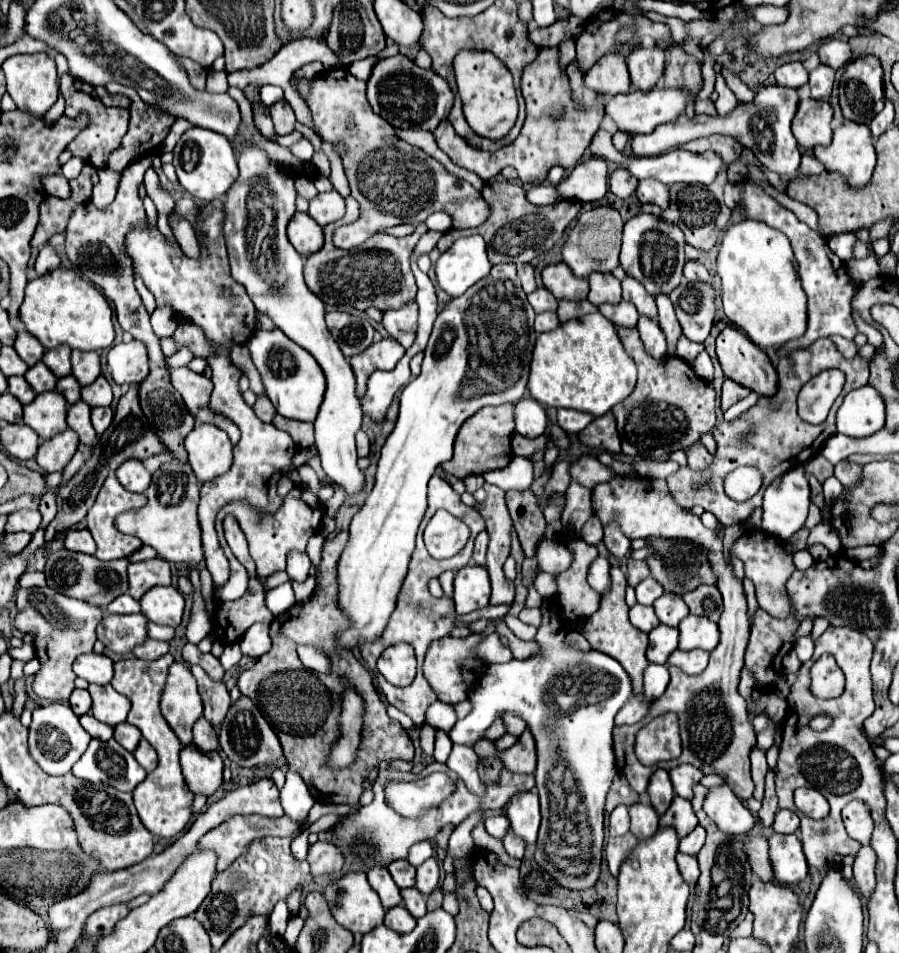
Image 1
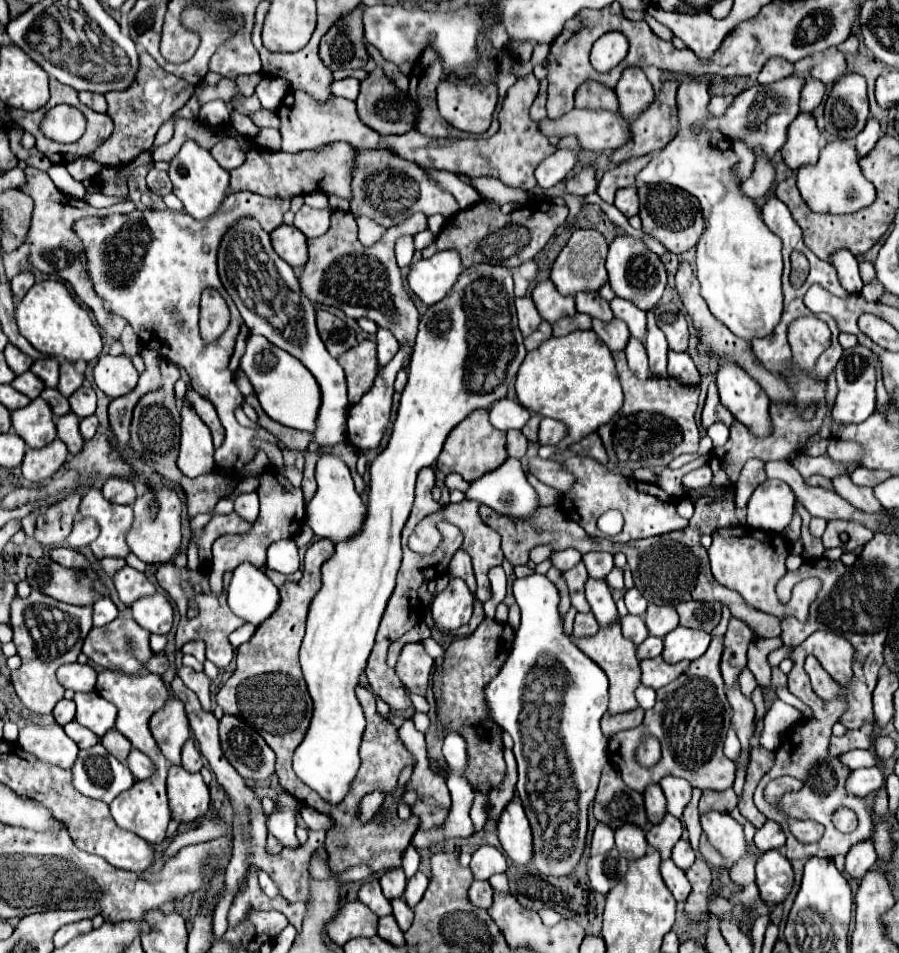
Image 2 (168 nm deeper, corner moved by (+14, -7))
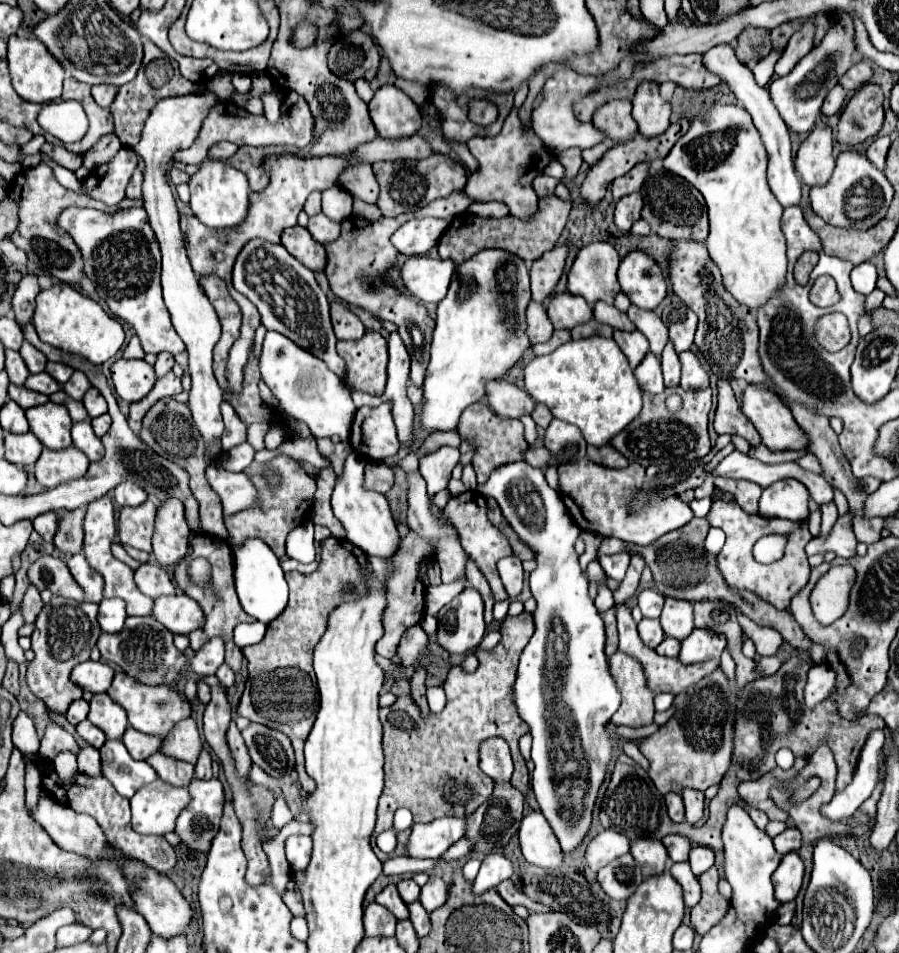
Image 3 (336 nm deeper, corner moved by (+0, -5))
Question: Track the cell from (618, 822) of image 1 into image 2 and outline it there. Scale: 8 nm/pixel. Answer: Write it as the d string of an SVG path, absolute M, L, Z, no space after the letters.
M597 824L595 832L593 832L593 840L591 840L591 856L595 854L605 854L613 848L613 830L605 824Z

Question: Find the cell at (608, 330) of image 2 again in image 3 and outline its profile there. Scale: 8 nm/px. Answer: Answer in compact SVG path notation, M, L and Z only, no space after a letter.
M615 330L613 340L619 344L623 354L627 356L631 368L637 368L637 364L643 360L643 354L649 350L649 342L643 334L639 334L639 330L633 330L633 332Z

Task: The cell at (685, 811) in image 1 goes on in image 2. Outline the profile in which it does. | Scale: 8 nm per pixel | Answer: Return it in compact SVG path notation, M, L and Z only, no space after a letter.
M667 814L661 824L655 824L647 832L647 842L661 854L661 860L667 860L667 858L671 858L671 850L679 842L681 832L683 832L681 820Z

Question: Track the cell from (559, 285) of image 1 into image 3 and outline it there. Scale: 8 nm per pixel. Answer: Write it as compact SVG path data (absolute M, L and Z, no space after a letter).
M569 292L555 294L547 306L547 314L555 328L567 328L567 330L593 318L591 306L583 298L573 296Z

